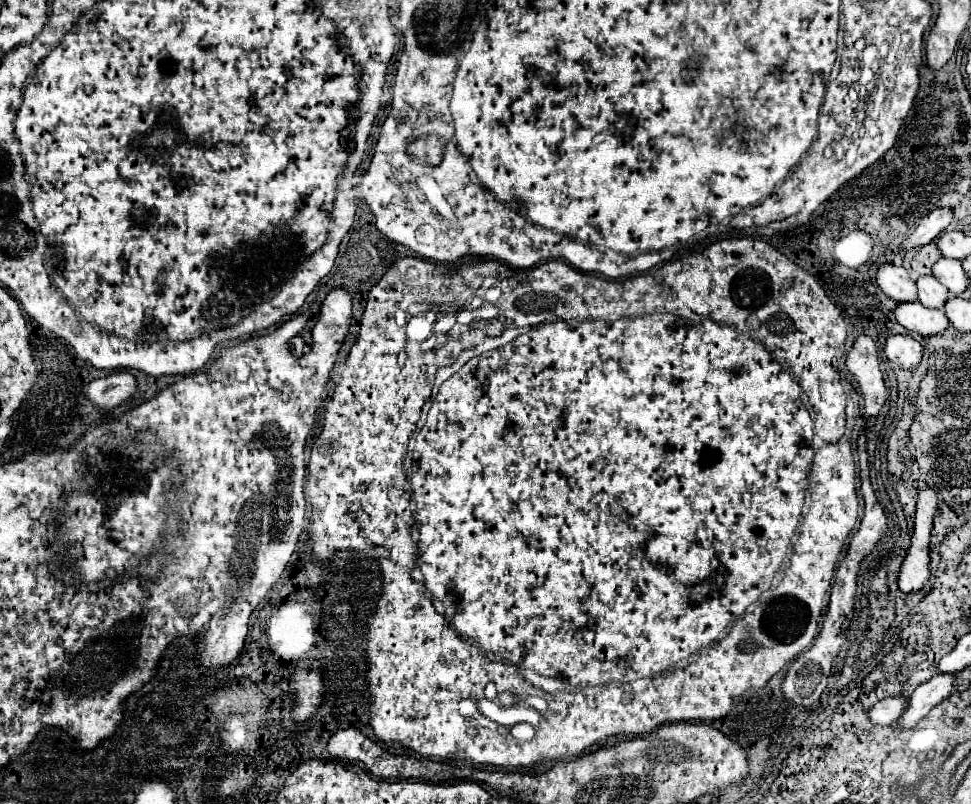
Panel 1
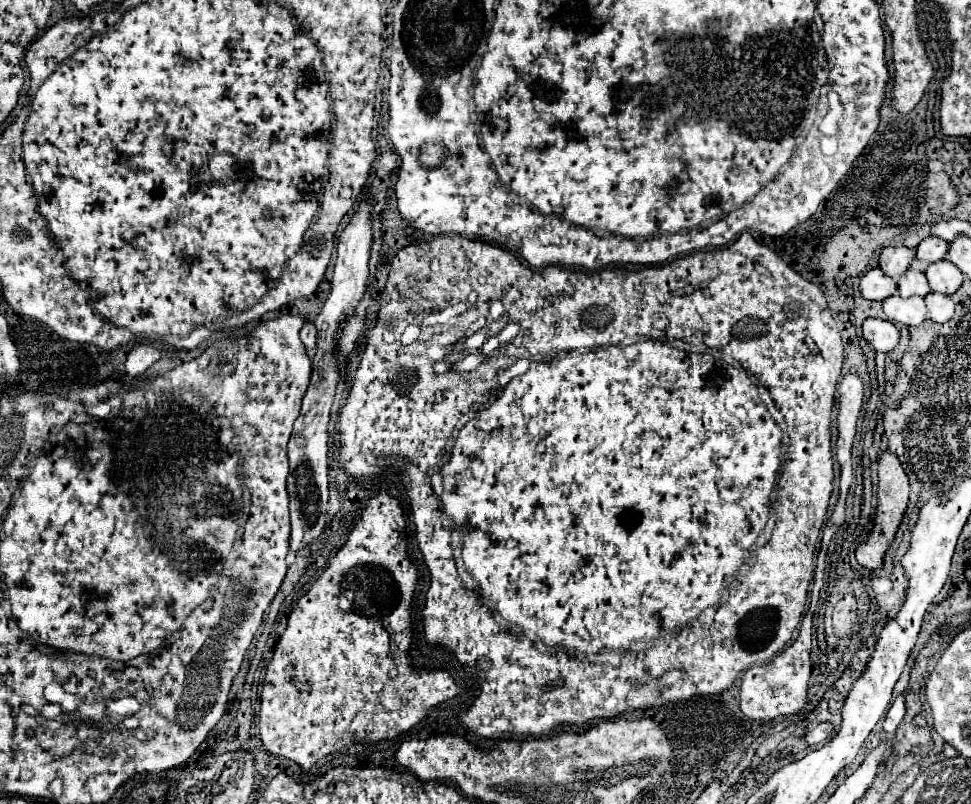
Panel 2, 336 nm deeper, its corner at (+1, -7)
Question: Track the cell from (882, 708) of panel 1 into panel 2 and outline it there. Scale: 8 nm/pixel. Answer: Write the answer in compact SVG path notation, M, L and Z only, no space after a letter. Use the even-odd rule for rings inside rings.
M822 722L818 726L810 726L806 732L806 742L812 746L824 744L830 736L834 734L834 724L832 722Z

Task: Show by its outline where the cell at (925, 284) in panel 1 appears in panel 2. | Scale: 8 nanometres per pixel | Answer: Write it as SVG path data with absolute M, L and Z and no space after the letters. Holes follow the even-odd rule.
M908 270L900 280L898 280L898 292L900 296L904 298L910 298L910 296L926 296L930 292L930 284L928 284L928 278L922 274L922 272L914 272L914 270Z

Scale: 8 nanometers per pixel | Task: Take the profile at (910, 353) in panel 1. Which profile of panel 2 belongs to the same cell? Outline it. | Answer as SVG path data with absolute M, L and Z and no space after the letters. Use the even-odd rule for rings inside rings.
M868 318L862 324L862 336L876 352L890 352L900 340L900 330L888 320Z

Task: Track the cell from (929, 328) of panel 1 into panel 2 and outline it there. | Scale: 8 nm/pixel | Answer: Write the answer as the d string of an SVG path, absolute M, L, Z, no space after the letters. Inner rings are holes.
M894 294L892 298L886 298L882 302L882 310L886 318L896 324L898 328L902 326L922 326L928 318L928 310L924 304L924 298L902 298Z

